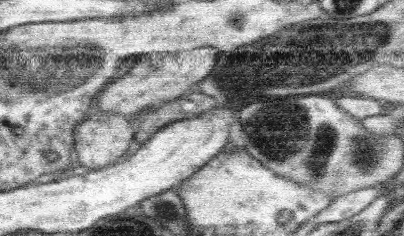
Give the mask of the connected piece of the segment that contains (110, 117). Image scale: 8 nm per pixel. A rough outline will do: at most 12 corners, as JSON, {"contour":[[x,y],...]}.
{"contour":[[91,114],[73,129],[81,166],[126,154],[135,131],[120,114]]}

